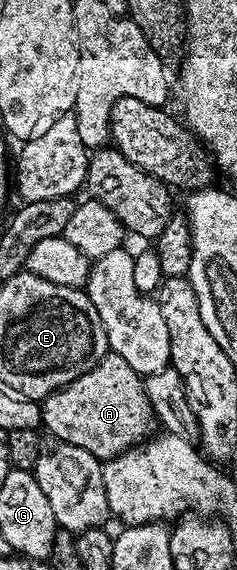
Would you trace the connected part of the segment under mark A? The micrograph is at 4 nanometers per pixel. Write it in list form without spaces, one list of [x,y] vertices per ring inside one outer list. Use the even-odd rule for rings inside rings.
[[[107,352],[102,357],[100,364],[84,376],[72,380],[64,388],[52,392],[47,398],[41,399],[42,426],[50,429],[58,437],[59,443],[76,448],[84,448],[92,452],[100,460],[114,458],[118,454],[123,454],[125,450],[133,450],[135,446],[147,441],[151,437],[150,429],[156,426],[156,417],[152,404],[145,394],[145,384],[143,375],[137,374],[132,367],[124,360],[124,356]]]

